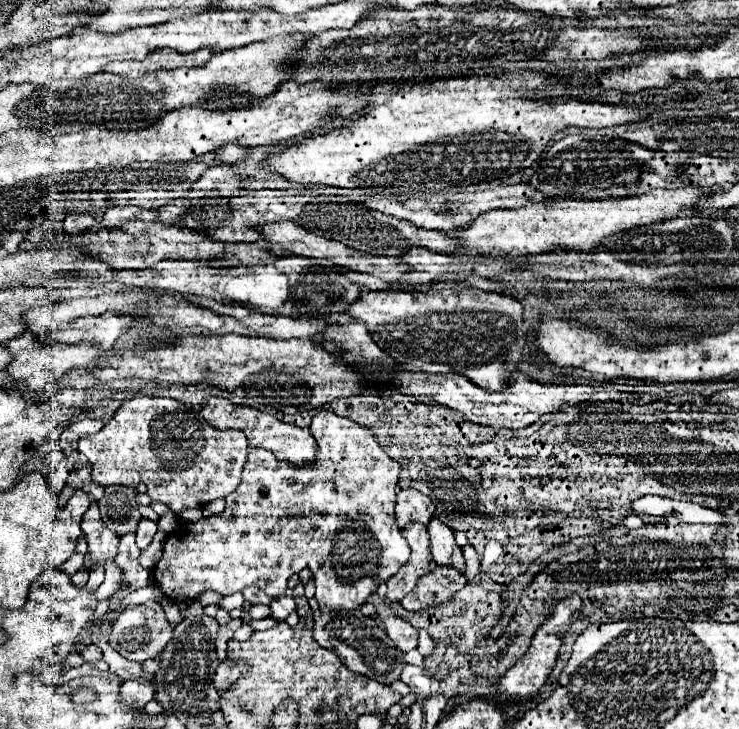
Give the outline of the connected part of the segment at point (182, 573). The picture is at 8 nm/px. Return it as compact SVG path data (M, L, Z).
M318 411L310 431L318 443L316 465L292 467L276 461L266 449L250 447L242 483L226 497L226 509L216 517L200 519L200 523L180 523L174 533L168 535L164 555L154 567L154 577L170 599L196 599L208 589L220 595L232 595L248 585L260 587L270 597L282 597L288 579L308 567L314 573L320 611L358 609L380 583L386 583L386 579L396 575L400 565L410 559L408 541L394 521L394 487L398 483L400 465L382 451L370 429L346 417L338 417L332 411Z

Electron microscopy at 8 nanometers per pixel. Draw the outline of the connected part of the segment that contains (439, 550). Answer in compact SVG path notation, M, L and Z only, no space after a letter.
M434 517L428 525L428 533L432 543L430 547L432 547L434 563L442 567L454 567L460 573L464 573L464 557L462 557L462 549L454 541L454 531Z

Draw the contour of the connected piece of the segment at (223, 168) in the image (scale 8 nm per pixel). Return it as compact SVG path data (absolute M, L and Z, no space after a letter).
M225 164L209 168L190 186L192 190L218 190L224 192L224 196L233 195L242 188L244 181L235 174L232 165Z

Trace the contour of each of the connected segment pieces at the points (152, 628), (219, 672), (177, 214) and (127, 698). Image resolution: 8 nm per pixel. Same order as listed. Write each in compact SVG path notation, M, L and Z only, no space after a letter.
M148 601L142 605L128 605L124 611L120 611L118 619L112 625L108 643L128 661L142 663L146 659L158 657L158 653L162 653L162 649L170 639L172 639L172 625L168 623L162 605L158 601Z
M222 661L214 673L214 685L218 691L226 691L238 679L238 665L232 661Z
M188 197L176 199L176 201L172 201L172 203L156 209L158 211L158 221L164 223L164 225L180 225L180 219L192 207L192 199Z
M124 681L120 685L120 699L124 699L124 705L128 709L138 709L144 711L144 705L154 697L152 683L148 681Z

